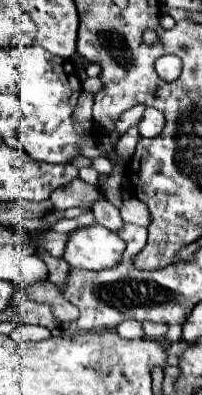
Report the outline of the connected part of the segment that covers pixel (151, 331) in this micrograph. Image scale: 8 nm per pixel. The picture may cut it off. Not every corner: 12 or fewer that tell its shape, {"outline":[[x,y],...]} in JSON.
{"outline":[[143,322],[149,338],[161,338],[167,334],[169,326]]}

